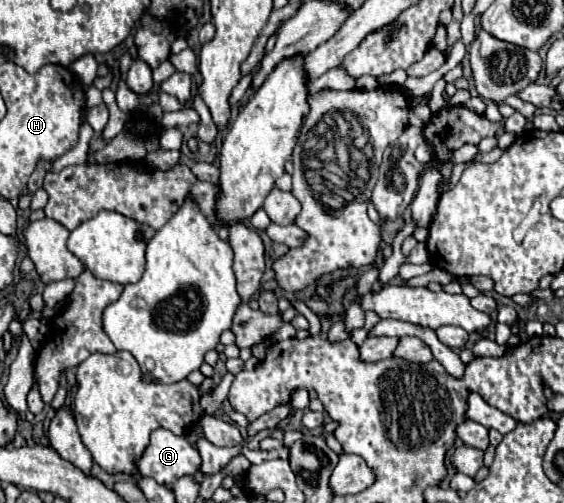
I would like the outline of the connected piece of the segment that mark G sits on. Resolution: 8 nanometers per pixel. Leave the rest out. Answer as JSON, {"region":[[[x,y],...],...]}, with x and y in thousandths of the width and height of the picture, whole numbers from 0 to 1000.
{"region":[[[278,851],[268,863],[261,895],[243,915],[246,946],[271,950],[285,966],[303,966],[328,942],[346,942],[353,926],[353,899],[332,879],[332,871],[310,867],[293,851]]]}

